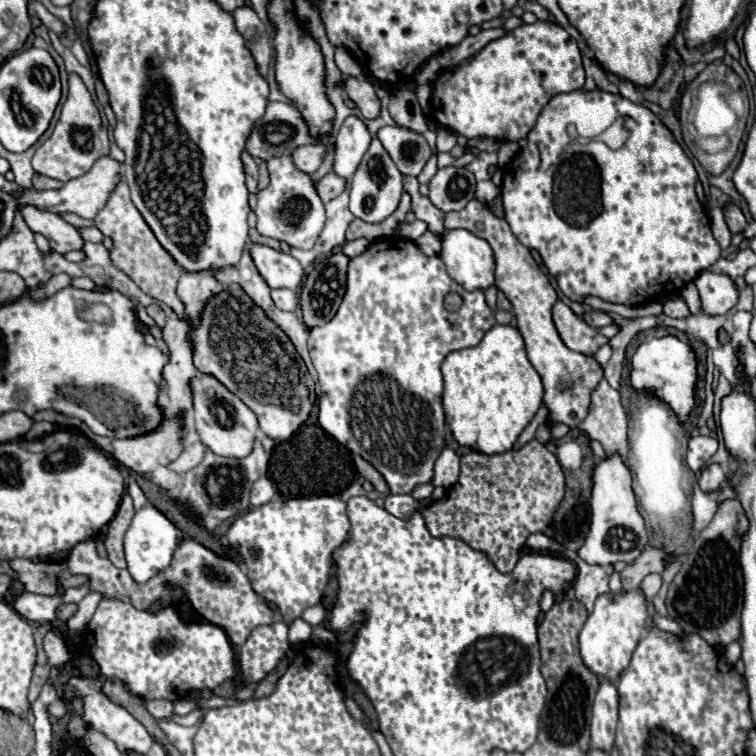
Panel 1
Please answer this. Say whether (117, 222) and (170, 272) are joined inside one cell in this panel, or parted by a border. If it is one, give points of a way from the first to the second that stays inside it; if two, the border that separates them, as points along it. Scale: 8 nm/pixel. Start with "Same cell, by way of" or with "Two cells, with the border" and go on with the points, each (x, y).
Same cell, by way of (122, 247)

